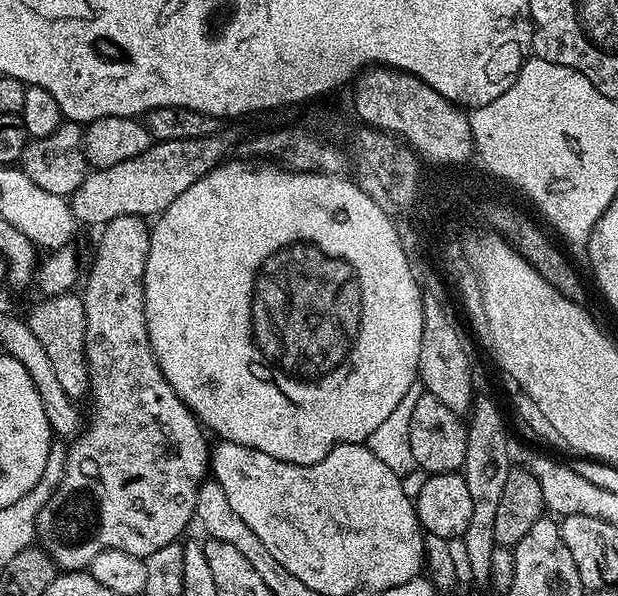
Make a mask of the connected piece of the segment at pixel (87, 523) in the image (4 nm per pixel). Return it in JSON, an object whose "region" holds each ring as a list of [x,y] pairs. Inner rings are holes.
{"region":[[[125,216],[124,218],[112,218],[101,229],[102,237],[98,240],[98,249],[94,252],[94,262],[90,266],[90,273],[85,273],[86,289],[80,292],[84,302],[84,318],[86,319],[86,361],[90,371],[90,391],[88,400],[94,403],[94,409],[88,414],[88,423],[82,431],[74,437],[70,448],[66,452],[66,464],[64,460],[64,475],[58,482],[58,487],[50,495],[50,500],[40,510],[37,539],[46,553],[54,559],[55,565],[62,570],[86,570],[89,569],[92,558],[100,554],[100,550],[128,550],[128,554],[136,554],[143,558],[156,554],[160,546],[168,546],[179,539],[178,535],[185,530],[194,520],[194,507],[196,506],[196,494],[202,481],[207,479],[210,472],[211,441],[206,441],[207,433],[198,422],[198,417],[190,411],[172,390],[172,386],[164,378],[156,358],[152,354],[152,346],[148,338],[148,326],[146,325],[146,303],[144,302],[144,270],[148,262],[148,246],[150,245],[151,225],[140,216]]]}

